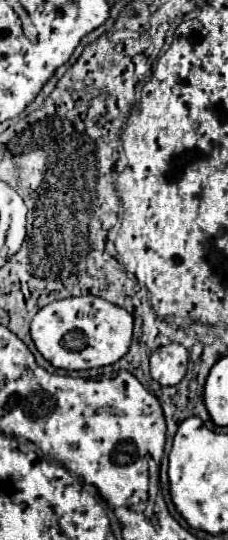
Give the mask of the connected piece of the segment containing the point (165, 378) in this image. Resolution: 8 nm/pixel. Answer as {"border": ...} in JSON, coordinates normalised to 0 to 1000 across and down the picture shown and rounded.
{"border":[[[785,635],[715,639],[662,657],[662,698],[715,717],[776,713],[811,698],[820,665],[829,654],[803,639]]]}

